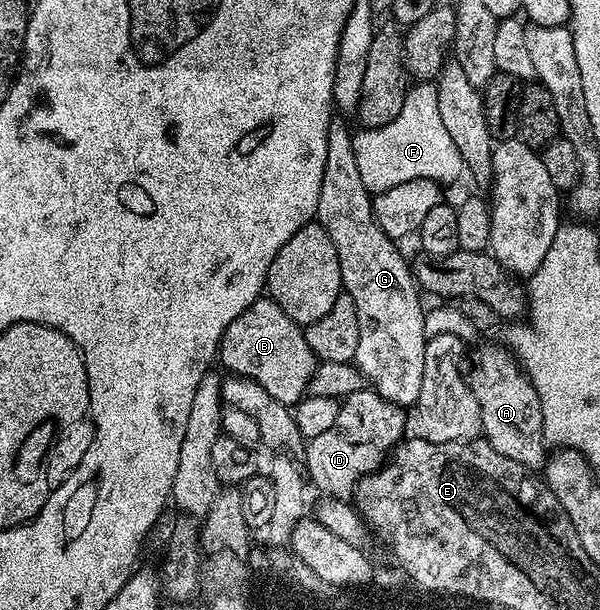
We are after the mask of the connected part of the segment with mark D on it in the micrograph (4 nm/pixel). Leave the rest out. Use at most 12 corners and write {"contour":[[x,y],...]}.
{"contour":[[372,388],[341,402],[303,465],[325,496],[352,495],[406,437]]}

